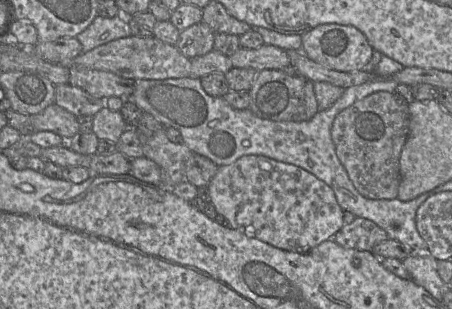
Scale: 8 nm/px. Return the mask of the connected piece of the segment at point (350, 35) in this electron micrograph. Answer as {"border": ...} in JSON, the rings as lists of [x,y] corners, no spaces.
{"border":[[[322,24],[302,35],[301,51],[314,62],[341,72],[361,71],[371,60],[374,49],[366,36],[351,25]]]}

